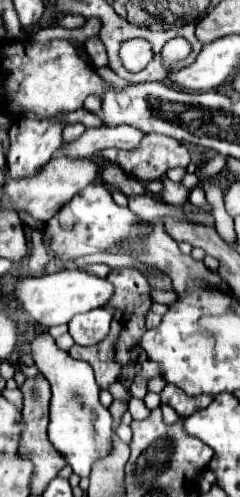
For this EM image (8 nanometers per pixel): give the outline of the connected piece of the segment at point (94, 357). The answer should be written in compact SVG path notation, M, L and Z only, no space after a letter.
M112 323L112 331L110 335L92 347L80 347L76 345L74 349L70 349L70 355L74 359L84 359L86 363L92 365L94 373L96 373L96 383L100 389L106 389L112 381L118 379L120 367L114 363L114 343L118 339L118 333L122 331L122 323Z

